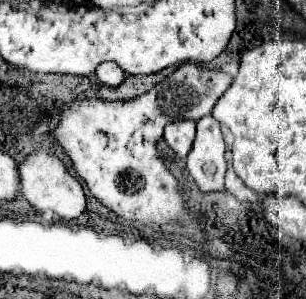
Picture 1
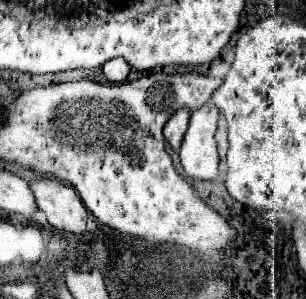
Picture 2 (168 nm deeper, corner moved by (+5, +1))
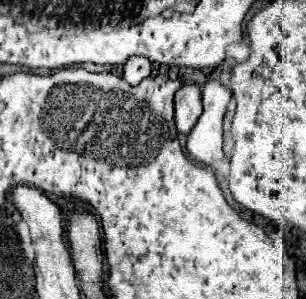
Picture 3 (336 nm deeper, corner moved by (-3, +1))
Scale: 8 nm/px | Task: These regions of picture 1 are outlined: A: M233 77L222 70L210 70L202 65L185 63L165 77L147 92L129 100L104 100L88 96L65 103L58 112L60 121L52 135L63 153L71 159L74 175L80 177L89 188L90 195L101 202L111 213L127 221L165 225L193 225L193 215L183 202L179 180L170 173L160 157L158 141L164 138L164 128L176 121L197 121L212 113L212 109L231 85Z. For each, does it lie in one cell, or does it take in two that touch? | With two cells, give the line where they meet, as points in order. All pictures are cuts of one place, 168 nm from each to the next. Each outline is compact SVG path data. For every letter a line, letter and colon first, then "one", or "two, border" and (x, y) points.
A: one

